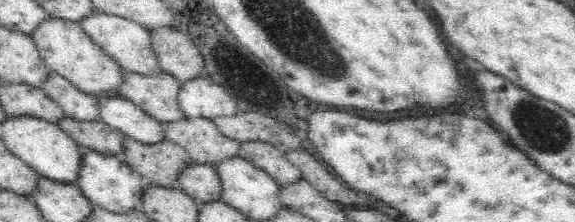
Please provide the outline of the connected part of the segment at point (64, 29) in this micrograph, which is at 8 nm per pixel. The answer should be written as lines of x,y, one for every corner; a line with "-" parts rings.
47,16
30,35
49,71
67,78
81,92
96,95
111,89
119,90
122,68
111,55
90,39
79,22

